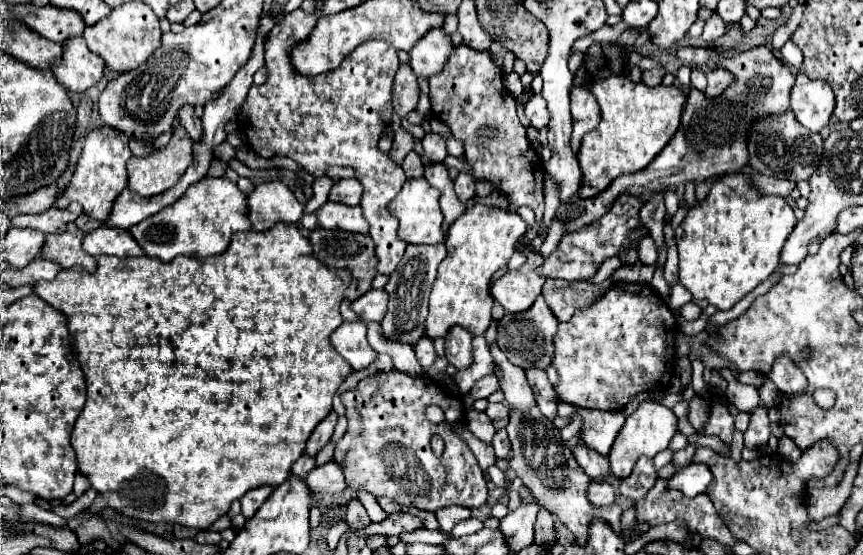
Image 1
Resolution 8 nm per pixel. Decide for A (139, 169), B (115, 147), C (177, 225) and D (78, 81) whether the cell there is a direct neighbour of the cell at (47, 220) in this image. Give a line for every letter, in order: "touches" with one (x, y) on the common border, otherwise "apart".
A: apart
B: touches (80, 204)
C: apart
D: apart

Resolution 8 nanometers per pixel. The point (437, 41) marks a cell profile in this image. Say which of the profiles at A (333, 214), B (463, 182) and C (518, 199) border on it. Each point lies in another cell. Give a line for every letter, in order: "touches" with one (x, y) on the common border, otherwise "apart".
A: apart
B: apart
C: touches (444, 65)

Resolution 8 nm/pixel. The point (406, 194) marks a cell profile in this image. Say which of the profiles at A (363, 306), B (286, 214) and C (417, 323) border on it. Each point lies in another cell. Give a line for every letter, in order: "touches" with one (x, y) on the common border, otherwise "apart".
A: apart
B: apart
C: touches (425, 244)

